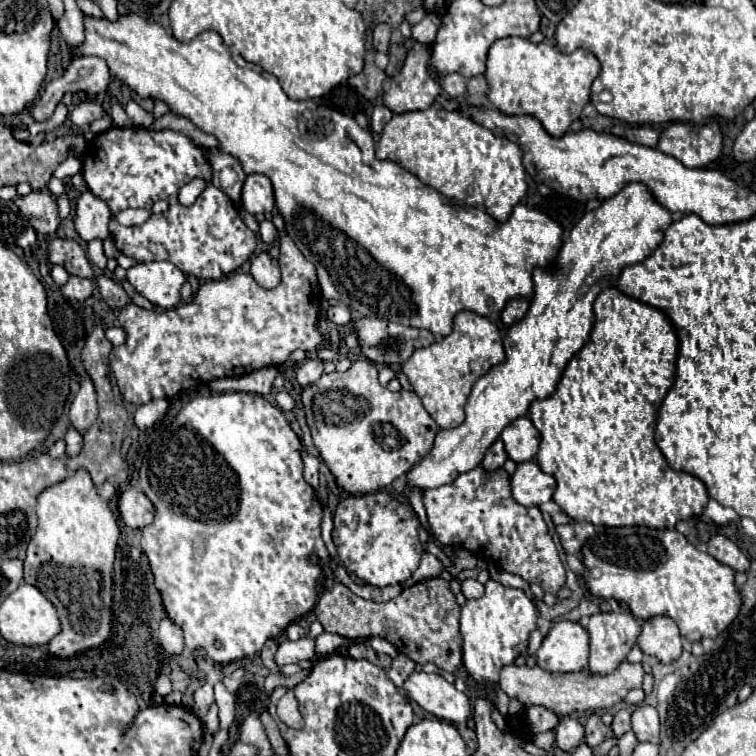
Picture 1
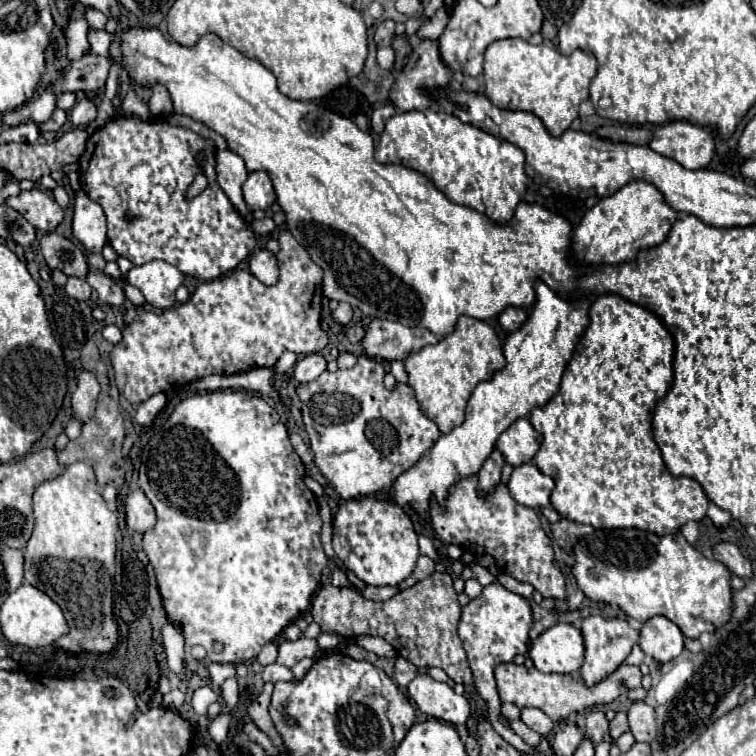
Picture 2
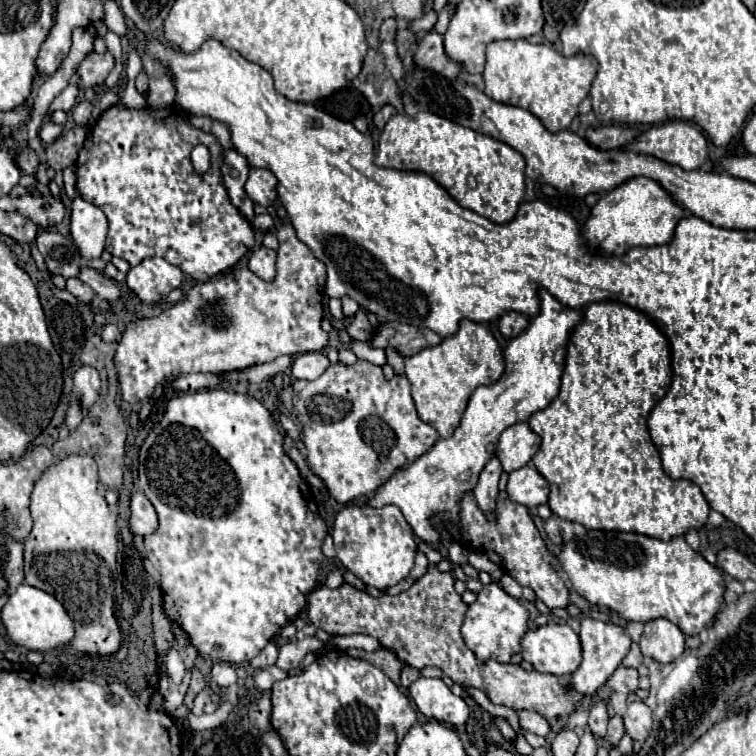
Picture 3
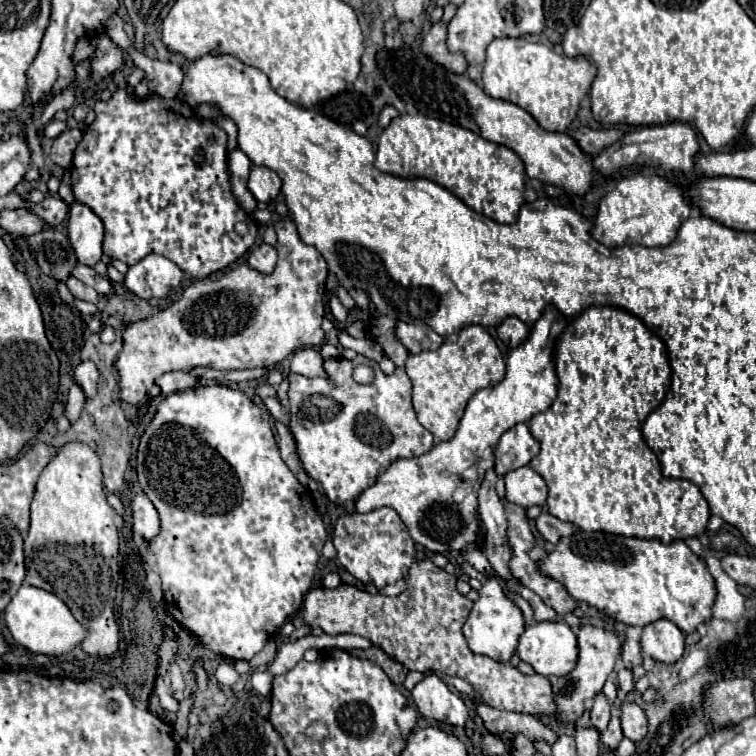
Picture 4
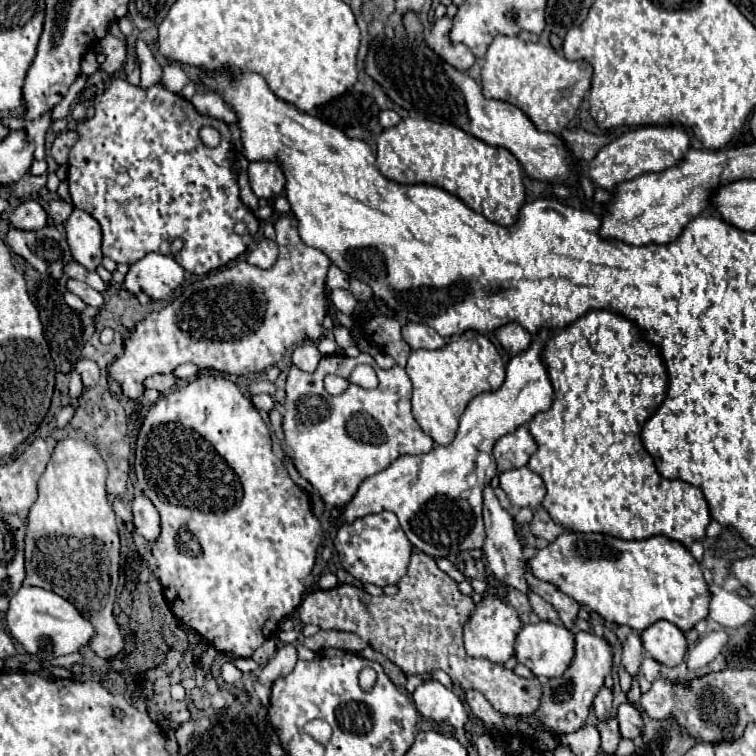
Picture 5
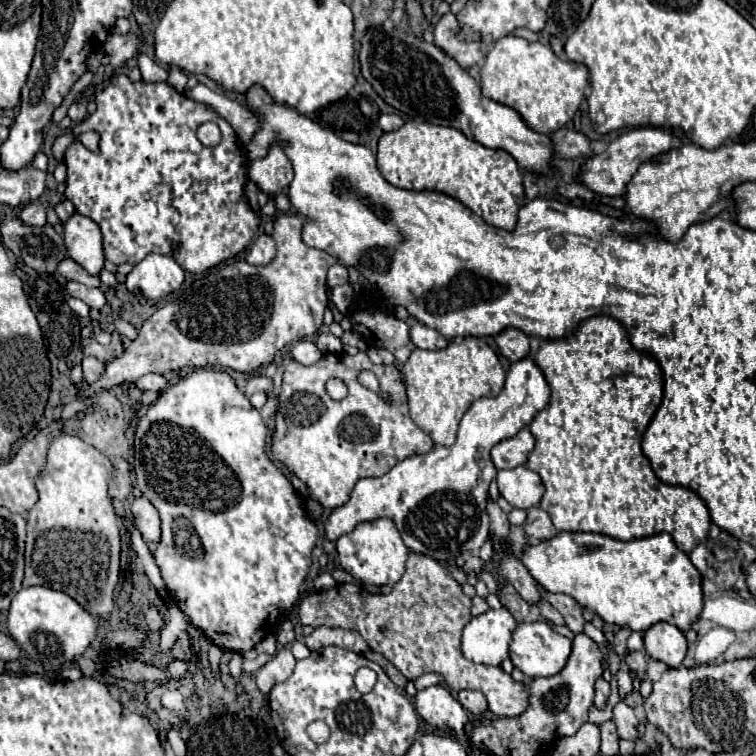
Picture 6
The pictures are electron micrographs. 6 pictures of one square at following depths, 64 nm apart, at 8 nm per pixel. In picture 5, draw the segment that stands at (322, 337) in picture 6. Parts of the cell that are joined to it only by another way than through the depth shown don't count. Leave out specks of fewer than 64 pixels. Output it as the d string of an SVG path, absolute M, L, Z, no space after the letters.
M320 338L320 342L316 346L318 346L318 350L320 350L322 356L334 356L334 354L340 352L338 344L332 338Z

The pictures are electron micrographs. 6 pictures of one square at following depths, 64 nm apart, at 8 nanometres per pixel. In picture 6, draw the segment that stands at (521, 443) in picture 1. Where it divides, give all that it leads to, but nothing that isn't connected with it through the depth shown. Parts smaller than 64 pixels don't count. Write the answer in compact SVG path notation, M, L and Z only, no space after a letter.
M522 428L516 436L506 438L492 448L492 462L496 470L516 468L526 464L528 454L532 450L534 450L534 436L530 434L528 428Z

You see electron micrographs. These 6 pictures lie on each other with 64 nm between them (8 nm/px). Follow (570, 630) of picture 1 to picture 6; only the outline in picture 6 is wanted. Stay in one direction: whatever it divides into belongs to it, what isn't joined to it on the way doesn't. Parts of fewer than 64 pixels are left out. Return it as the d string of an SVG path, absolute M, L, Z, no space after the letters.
M524 622L512 634L510 658L514 666L520 668L530 678L558 674L566 666L570 652L572 652L572 640L554 632L554 628L548 626L546 622Z

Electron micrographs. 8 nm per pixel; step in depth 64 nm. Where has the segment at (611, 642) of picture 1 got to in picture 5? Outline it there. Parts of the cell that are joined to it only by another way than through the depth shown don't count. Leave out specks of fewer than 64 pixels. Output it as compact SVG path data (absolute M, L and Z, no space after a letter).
M576 632L574 662L562 676L544 682L542 704L536 712L536 716L542 720L542 728L548 728L556 734L568 734L584 726L596 692L600 692L600 688L604 686L604 678L612 672L612 656L614 652L606 638L594 632Z

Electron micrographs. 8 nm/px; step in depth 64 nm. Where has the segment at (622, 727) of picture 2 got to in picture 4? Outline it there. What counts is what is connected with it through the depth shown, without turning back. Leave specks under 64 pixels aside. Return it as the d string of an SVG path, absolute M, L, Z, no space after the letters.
M612 716L606 732L600 734L600 740L602 740L604 750L616 750L622 738L624 738L624 734L622 734L622 728L620 728L620 718L618 716Z

